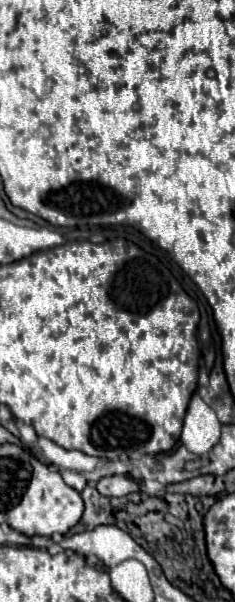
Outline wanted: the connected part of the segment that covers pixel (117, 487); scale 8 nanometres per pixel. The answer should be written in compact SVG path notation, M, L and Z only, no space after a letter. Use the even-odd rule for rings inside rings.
M110 475L110 477L104 477L96 483L98 491L106 497L122 497L122 495L128 495L128 493L134 493L134 491L140 491L140 485L136 479L132 477L124 477L124 475Z

